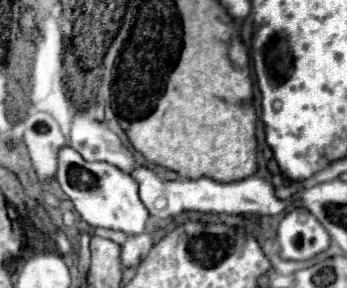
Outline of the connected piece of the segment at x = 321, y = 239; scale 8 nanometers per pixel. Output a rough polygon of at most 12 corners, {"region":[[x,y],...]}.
{"region":[[305,208],[277,232],[281,258],[309,260],[329,248],[329,234]]}

